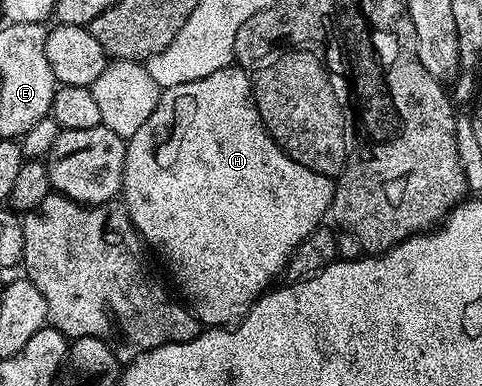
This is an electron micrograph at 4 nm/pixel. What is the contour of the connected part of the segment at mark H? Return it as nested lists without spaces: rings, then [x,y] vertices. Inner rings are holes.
[[[230,66],[215,70],[215,74],[207,74],[207,78],[199,78],[195,82],[183,82],[179,86],[162,91],[155,110],[151,110],[151,118],[147,118],[147,122],[143,122],[143,126],[139,126],[139,130],[135,130],[135,134],[128,137],[119,196],[129,201],[133,221],[140,225],[141,232],[144,232],[161,253],[164,253],[165,262],[157,262],[157,264],[165,266],[165,272],[169,270],[169,263],[173,264],[173,272],[177,274],[179,288],[181,288],[181,297],[175,302],[178,311],[188,316],[197,328],[210,328],[236,325],[241,317],[247,315],[249,309],[262,299],[264,292],[261,291],[265,287],[268,289],[274,283],[272,280],[280,272],[282,275],[286,271],[288,262],[297,247],[315,229],[322,227],[324,220],[321,219],[324,216],[326,219],[327,213],[333,207],[334,187],[334,181],[330,177],[319,174],[315,170],[307,170],[307,166],[292,160],[275,143],[256,109],[248,75],[238,66]]]

